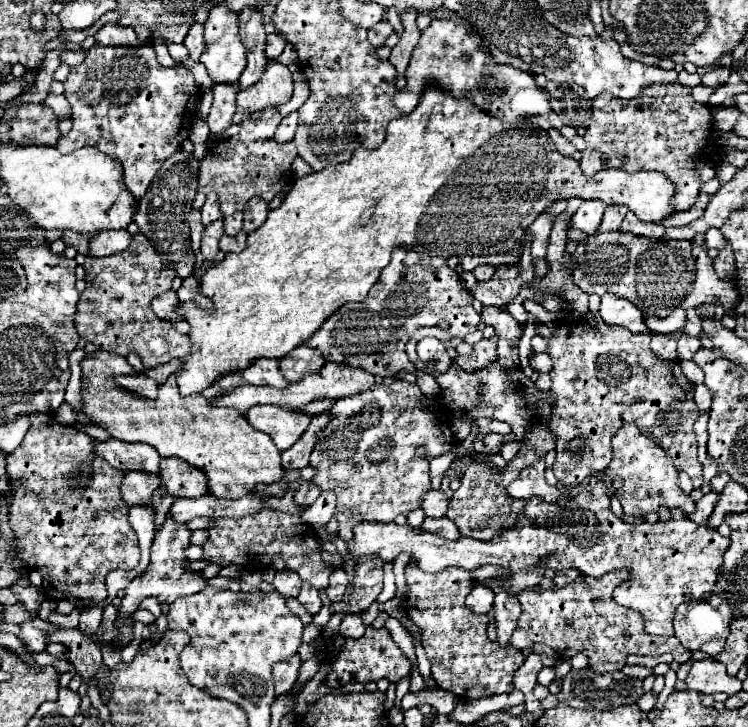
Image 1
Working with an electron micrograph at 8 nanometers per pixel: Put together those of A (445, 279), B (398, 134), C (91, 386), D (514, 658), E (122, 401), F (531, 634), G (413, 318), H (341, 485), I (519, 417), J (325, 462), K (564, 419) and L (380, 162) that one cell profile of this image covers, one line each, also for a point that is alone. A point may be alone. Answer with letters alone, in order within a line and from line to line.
A G
B L
C E
D
F
H J
I
K

